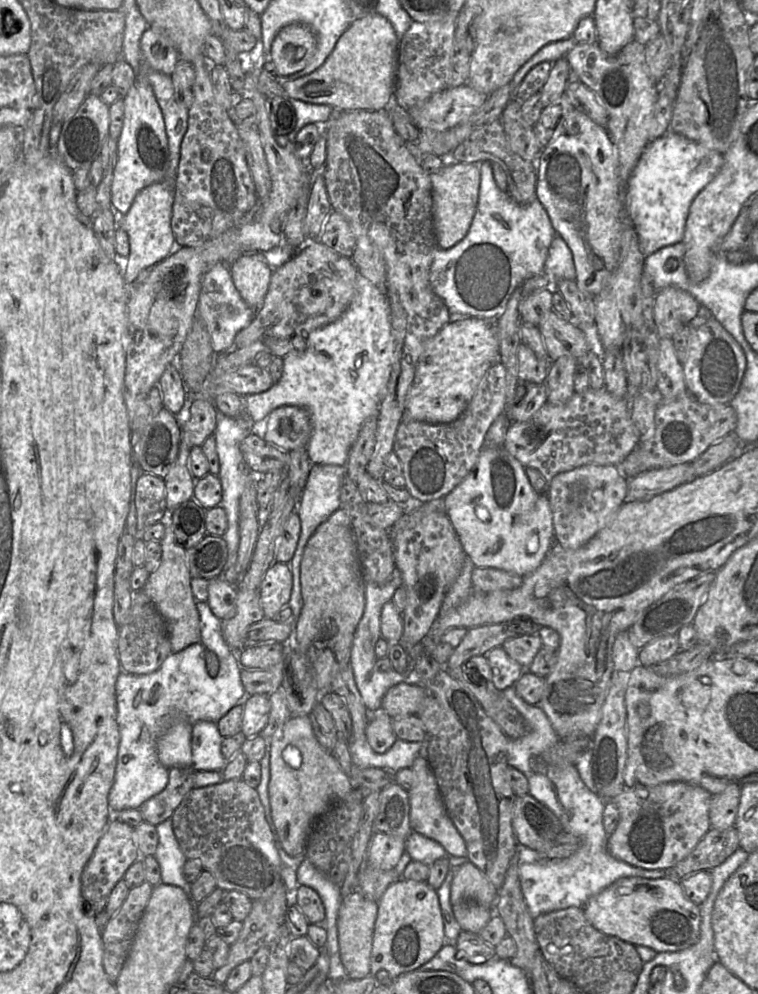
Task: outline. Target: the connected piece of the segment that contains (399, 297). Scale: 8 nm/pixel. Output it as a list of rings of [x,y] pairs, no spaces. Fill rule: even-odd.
[[[338,111],[325,125],[324,133],[327,138],[326,161],[317,173],[324,178],[331,206],[345,217],[356,240],[367,237],[378,248],[386,265],[387,296],[396,352],[386,395],[378,412],[375,448],[366,467],[366,472],[377,480],[386,469],[386,457],[393,451],[397,428],[404,418],[408,391],[425,344],[451,321],[446,304],[434,292],[430,283],[431,265],[440,249],[433,218],[432,184],[430,174],[420,166],[418,159],[407,147],[406,141],[395,131],[387,111]]]

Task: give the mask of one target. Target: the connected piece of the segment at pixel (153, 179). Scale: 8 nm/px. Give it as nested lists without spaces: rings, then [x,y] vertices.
[[[136,76],[135,82],[123,98],[124,122],[117,140],[117,160],[111,185],[111,207],[120,215],[131,208],[137,194],[145,187],[167,179],[169,147],[163,113],[151,85]]]

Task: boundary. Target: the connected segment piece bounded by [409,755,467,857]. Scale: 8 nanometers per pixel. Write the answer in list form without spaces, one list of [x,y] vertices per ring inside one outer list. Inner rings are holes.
[[[418,755],[411,768],[414,775],[413,784],[409,790],[410,825],[412,830],[441,844],[448,856],[467,856],[465,840],[446,812],[435,775],[427,759]]]

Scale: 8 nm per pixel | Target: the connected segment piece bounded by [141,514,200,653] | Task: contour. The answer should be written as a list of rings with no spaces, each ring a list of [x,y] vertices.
[[[170,515],[163,520],[165,535],[160,541],[162,555],[158,568],[149,574],[141,589],[154,603],[166,622],[172,653],[180,652],[200,639],[200,616],[197,601],[191,589],[191,575],[187,565],[185,549],[180,546],[172,532]]]

